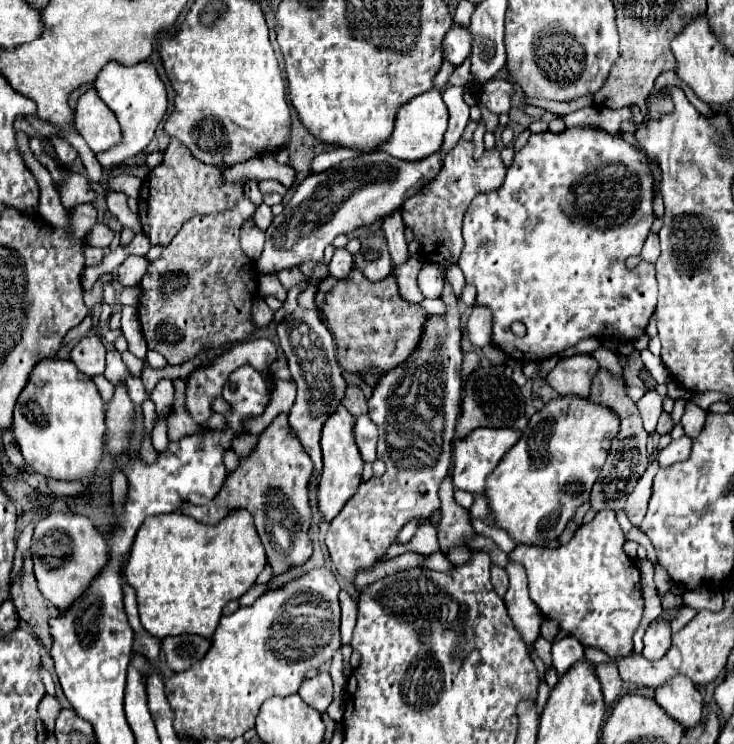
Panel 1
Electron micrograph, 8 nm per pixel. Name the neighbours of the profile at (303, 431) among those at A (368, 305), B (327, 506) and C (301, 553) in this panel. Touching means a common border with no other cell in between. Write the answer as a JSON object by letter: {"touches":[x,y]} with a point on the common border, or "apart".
{"A":{"touches":[333,338]},"B":{"touches":[320,438]},"C":{"touches":[301,442]}}

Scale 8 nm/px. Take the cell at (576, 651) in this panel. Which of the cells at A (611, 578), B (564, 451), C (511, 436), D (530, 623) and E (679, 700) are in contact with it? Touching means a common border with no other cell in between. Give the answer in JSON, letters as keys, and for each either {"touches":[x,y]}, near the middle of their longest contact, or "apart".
{"A":{"touches":[576,639]},"B":"apart","C":"apart","D":"apart","E":"apart"}

